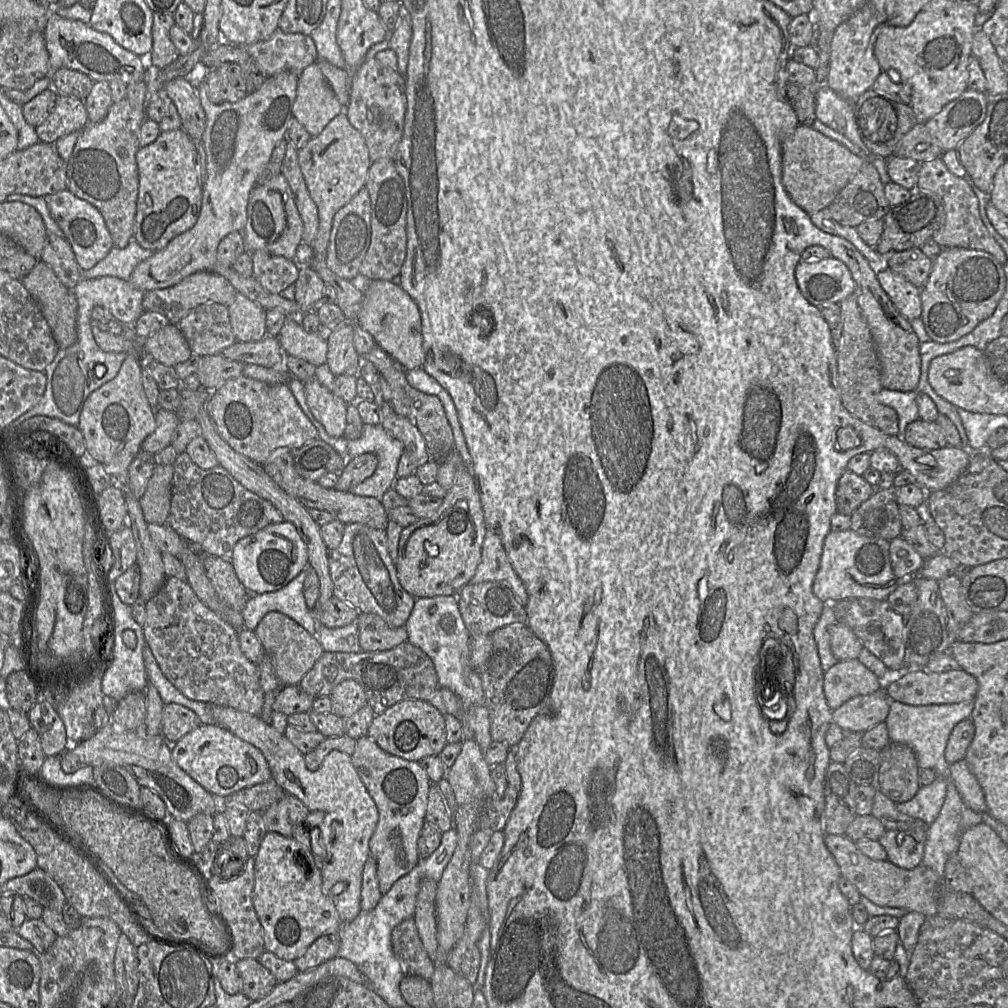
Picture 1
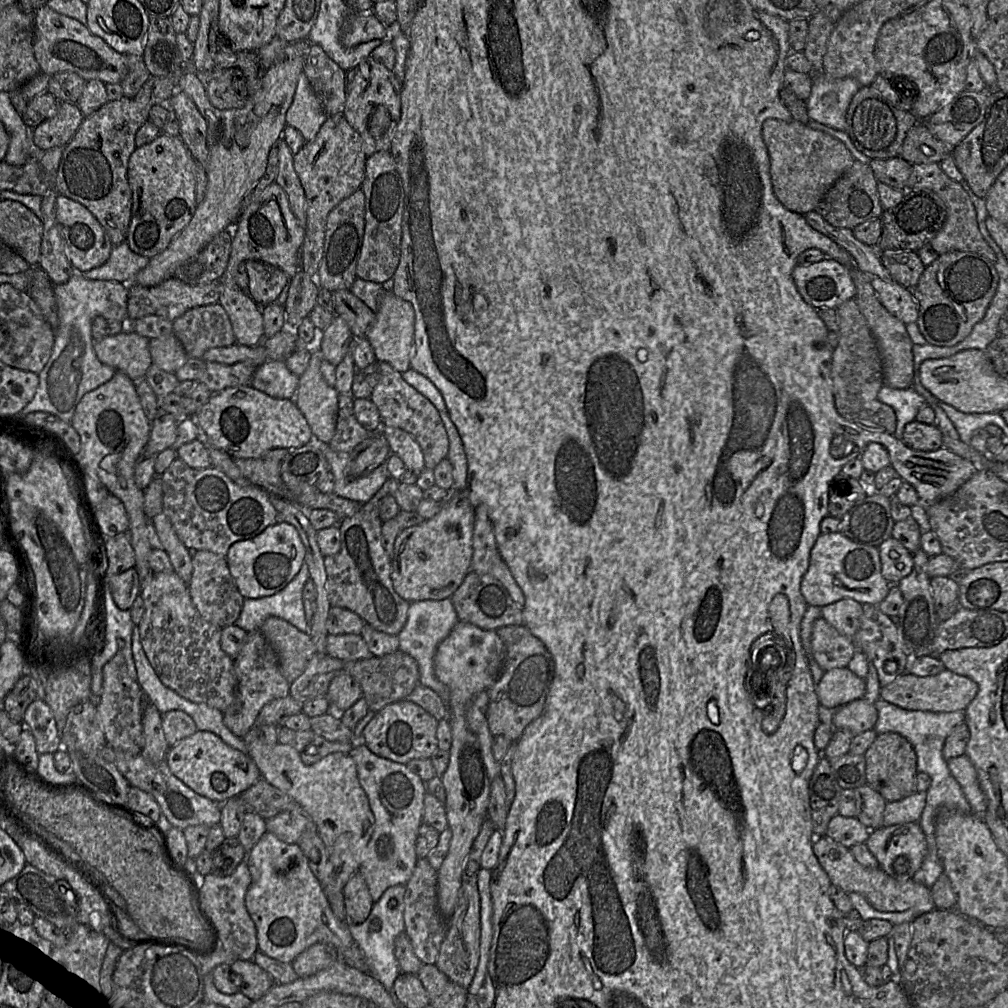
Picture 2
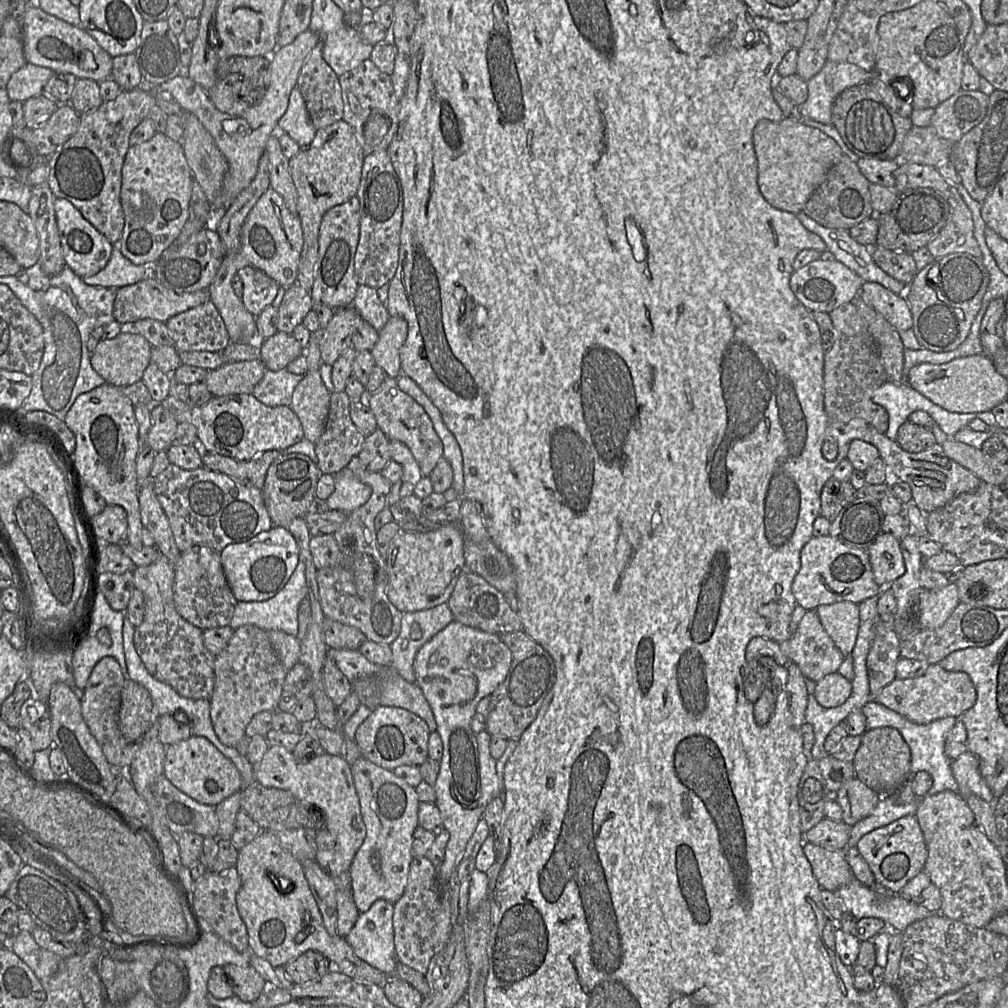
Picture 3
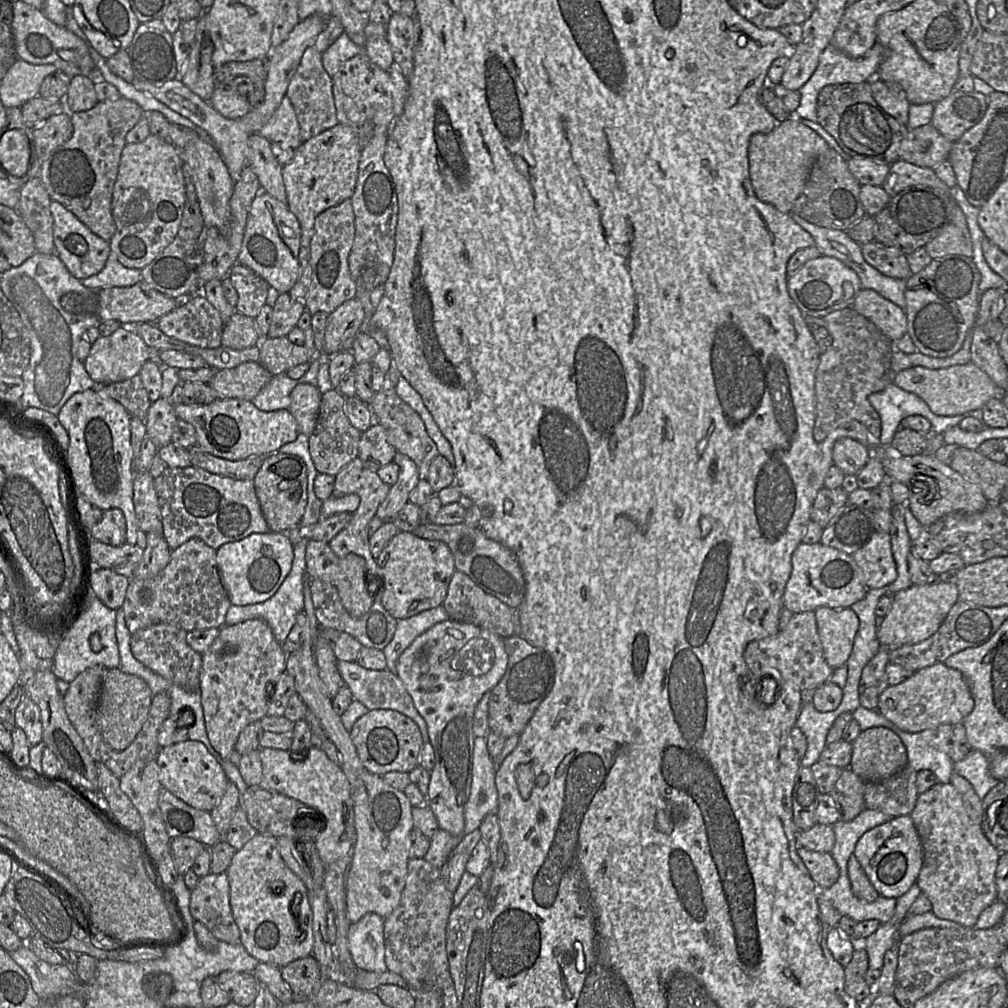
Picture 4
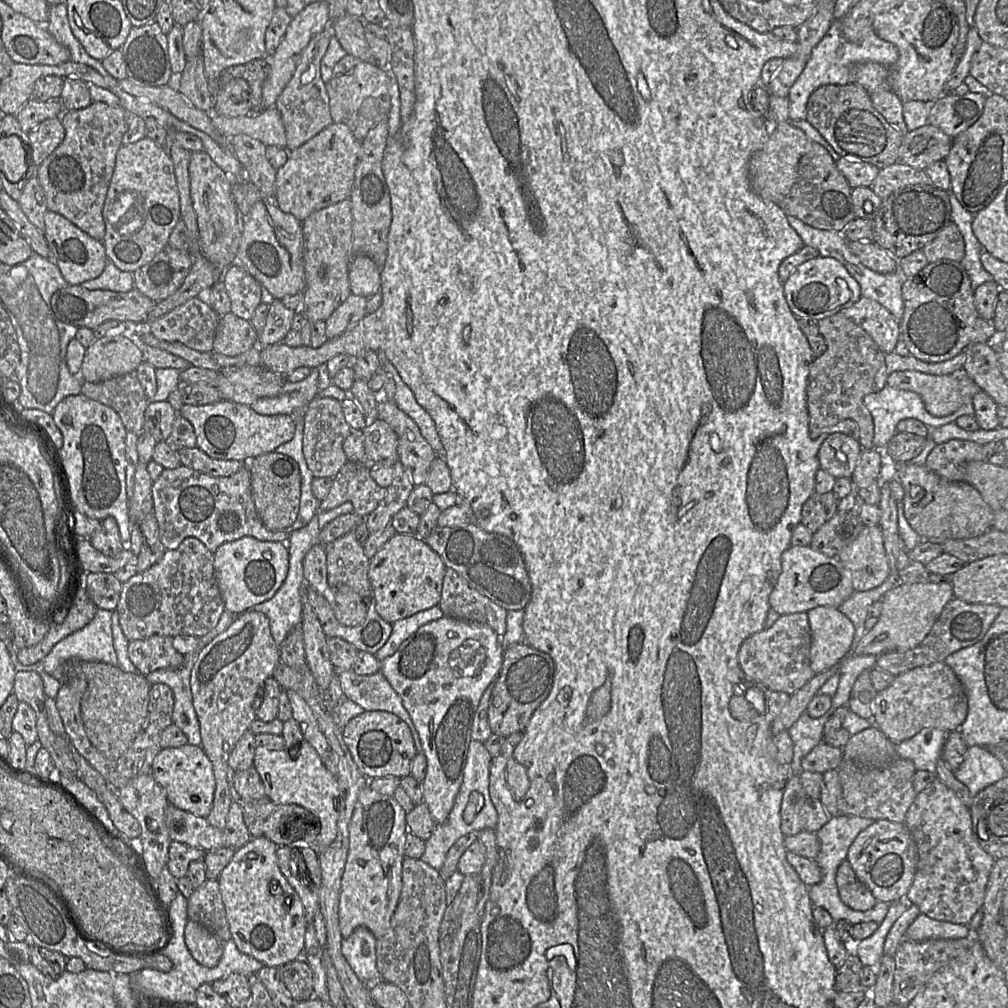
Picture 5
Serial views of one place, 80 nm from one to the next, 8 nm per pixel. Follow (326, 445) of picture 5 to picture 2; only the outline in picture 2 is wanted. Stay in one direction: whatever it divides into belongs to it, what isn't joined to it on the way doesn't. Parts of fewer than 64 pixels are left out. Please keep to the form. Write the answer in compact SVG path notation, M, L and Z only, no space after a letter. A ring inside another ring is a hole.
M338 395L338 418L333 438L328 443L335 452L351 453L357 445L366 440L369 433L357 420L353 395Z

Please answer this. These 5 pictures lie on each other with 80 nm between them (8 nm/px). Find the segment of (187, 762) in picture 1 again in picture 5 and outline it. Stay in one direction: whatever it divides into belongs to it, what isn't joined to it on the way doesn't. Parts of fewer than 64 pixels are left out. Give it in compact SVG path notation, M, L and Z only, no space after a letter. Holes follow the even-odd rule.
M187 743L180 747L162 748L152 763L151 774L164 789L169 804L195 816L208 816L213 804L216 781L213 765L201 746Z

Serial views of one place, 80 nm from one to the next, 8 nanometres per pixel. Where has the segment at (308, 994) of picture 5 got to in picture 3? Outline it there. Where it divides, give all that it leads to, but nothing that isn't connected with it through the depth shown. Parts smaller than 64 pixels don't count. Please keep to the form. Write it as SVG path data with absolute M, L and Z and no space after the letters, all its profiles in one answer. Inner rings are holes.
M309 950L288 962L284 968L294 984L303 984L323 977L331 969L331 963L320 952Z

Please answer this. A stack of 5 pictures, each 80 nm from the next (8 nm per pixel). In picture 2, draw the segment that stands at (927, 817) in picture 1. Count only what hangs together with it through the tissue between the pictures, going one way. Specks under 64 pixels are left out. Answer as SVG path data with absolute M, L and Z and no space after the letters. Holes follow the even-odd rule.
M915 791L910 796L901 800L887 802L881 827L889 827L901 823L919 822L926 805L926 796L926 791Z

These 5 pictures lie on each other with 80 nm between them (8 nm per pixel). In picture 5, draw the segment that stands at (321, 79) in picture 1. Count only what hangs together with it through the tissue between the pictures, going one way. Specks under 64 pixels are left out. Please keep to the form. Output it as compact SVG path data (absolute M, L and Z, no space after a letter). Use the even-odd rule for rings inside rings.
M276 107L242 117L225 117L214 111L206 111L216 129L224 136L249 135L267 146L286 147L285 127Z

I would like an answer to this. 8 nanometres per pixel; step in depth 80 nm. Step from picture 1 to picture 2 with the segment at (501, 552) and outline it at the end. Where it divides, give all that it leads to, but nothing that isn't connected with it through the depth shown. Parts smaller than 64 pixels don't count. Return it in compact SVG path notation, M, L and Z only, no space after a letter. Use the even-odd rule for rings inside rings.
M482 505L475 507L472 547L471 570L499 580L508 590L513 601L523 609L524 594L499 553L492 523L485 506Z

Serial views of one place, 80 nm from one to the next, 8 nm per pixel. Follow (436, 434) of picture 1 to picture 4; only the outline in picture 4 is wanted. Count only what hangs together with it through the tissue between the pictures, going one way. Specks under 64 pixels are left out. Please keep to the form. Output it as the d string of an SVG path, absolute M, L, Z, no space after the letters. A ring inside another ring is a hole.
M387 385L375 393L370 404L367 405L374 415L374 421L385 428L388 442L397 452L408 456L415 462L419 480L427 479L430 465L439 455L439 451L435 442L428 435L420 415L398 396L395 388Z

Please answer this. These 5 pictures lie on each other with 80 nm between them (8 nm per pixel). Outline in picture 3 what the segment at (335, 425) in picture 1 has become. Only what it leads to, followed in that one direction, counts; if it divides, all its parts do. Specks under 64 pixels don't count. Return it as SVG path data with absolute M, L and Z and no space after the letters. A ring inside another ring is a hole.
M312 334L305 354L308 370L294 389L290 407L302 424L304 438L315 443L325 429L331 398L320 374L319 336Z

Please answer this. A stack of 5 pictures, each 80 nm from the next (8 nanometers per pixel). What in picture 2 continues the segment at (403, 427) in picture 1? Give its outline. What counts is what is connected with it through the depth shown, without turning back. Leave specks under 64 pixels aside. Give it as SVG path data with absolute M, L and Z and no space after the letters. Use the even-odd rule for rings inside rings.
M382 426L380 431L389 443L391 454L397 455L405 464L405 472L398 482L416 484L425 468L420 445L411 434L402 429Z

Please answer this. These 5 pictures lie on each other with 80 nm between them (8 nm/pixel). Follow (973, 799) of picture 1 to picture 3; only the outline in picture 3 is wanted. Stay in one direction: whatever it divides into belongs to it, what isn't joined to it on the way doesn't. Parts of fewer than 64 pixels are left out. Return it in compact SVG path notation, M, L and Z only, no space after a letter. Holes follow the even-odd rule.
M969 751L951 761L951 770L958 784L958 793L965 799L975 795L988 803L994 796L980 772L978 758Z

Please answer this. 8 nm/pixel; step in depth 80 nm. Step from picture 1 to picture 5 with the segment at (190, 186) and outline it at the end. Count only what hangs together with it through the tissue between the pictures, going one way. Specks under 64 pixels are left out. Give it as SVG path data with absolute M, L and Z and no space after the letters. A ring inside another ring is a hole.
M144 137L122 145L103 207L106 256L121 271L134 272L149 263L169 242L181 218L174 164L168 152Z

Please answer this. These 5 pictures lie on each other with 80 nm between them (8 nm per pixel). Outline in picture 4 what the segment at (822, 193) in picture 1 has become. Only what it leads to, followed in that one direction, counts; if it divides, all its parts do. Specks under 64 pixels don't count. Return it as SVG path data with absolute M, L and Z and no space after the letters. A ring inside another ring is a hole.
M792 116L767 133L754 133L748 147L749 174L757 198L784 213L793 213L795 200L802 193L816 158L829 149L814 130Z

